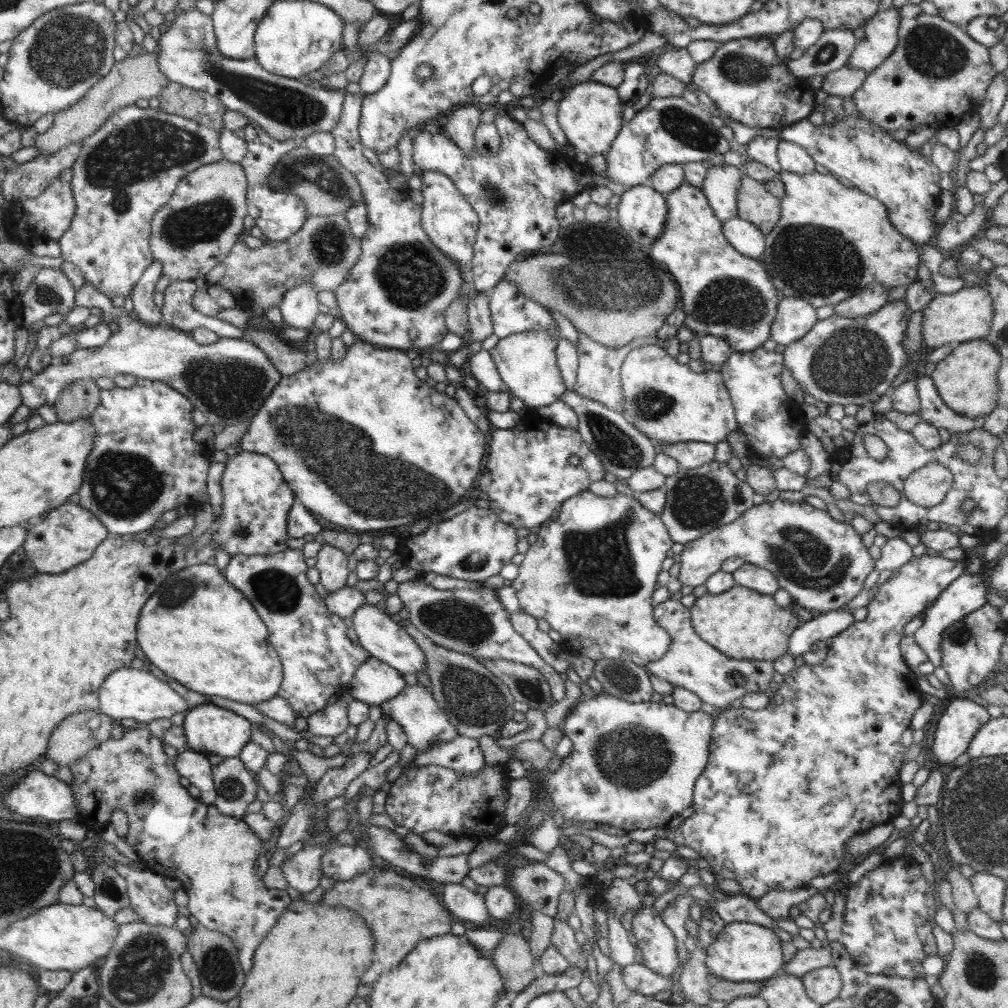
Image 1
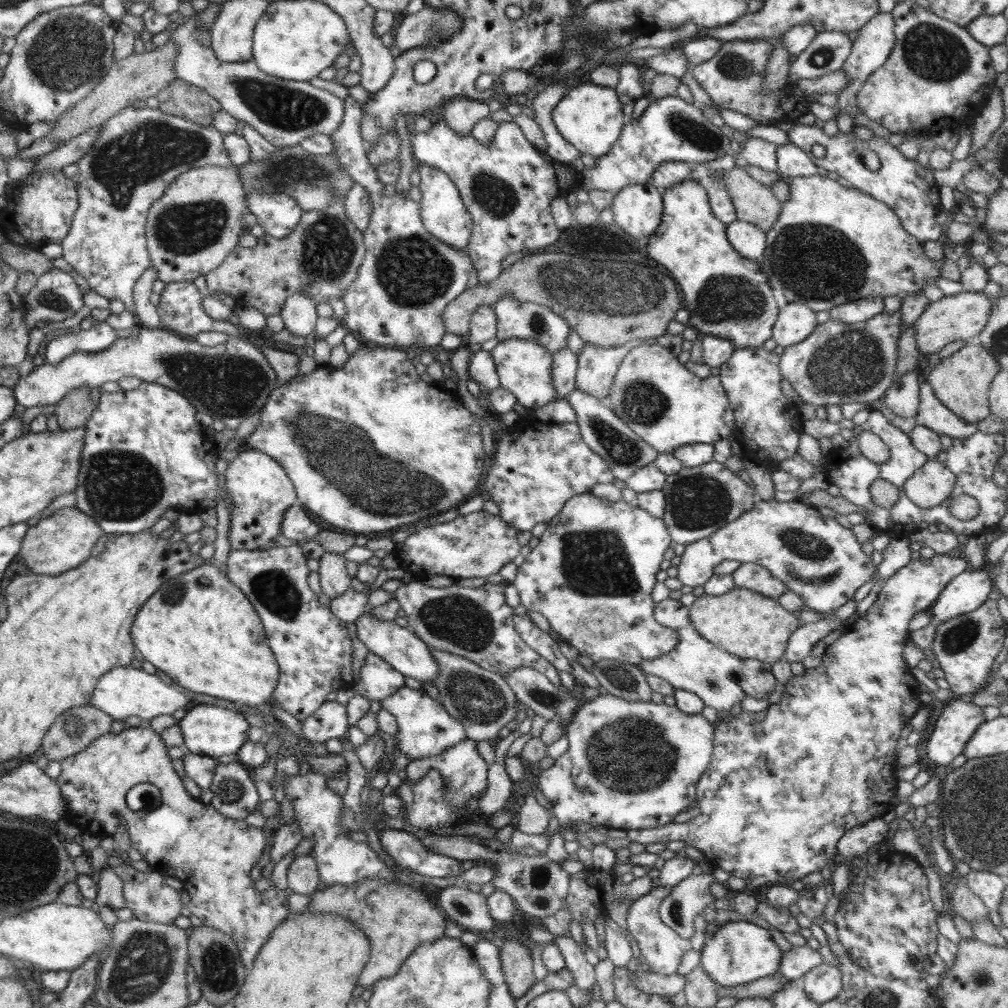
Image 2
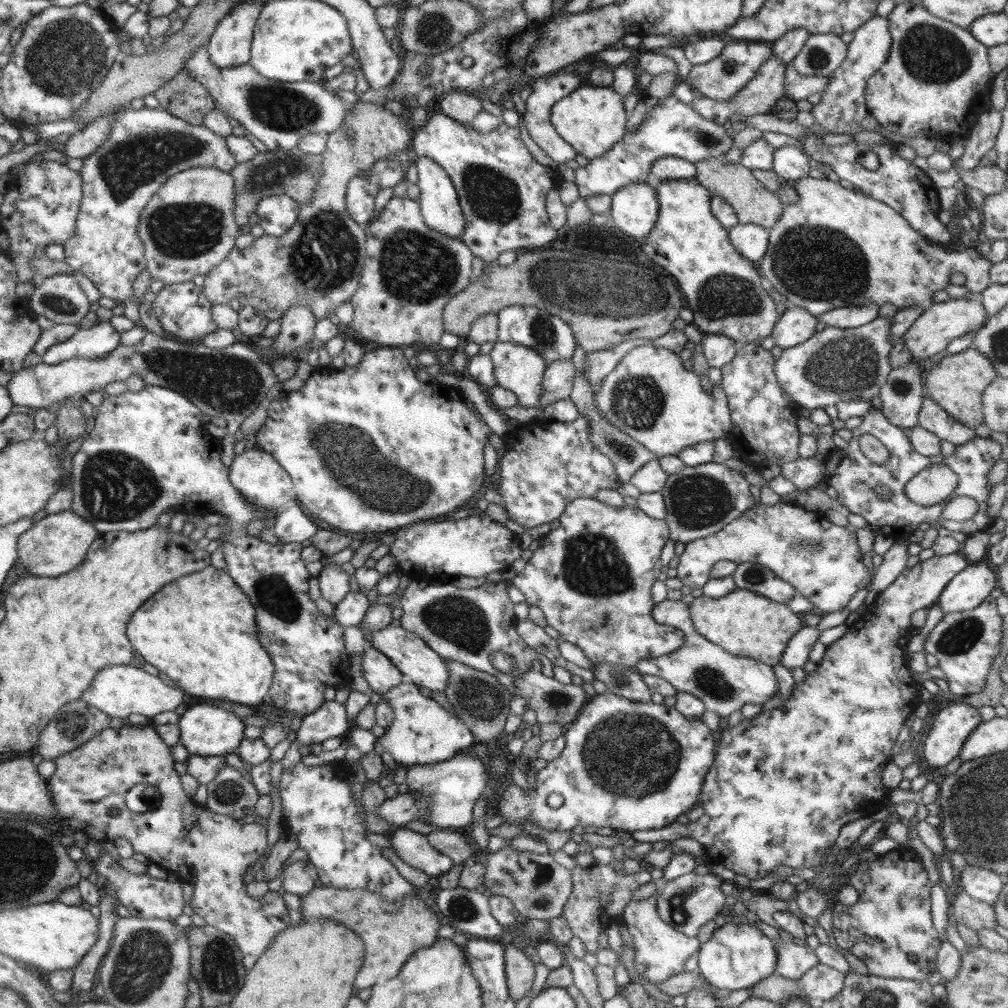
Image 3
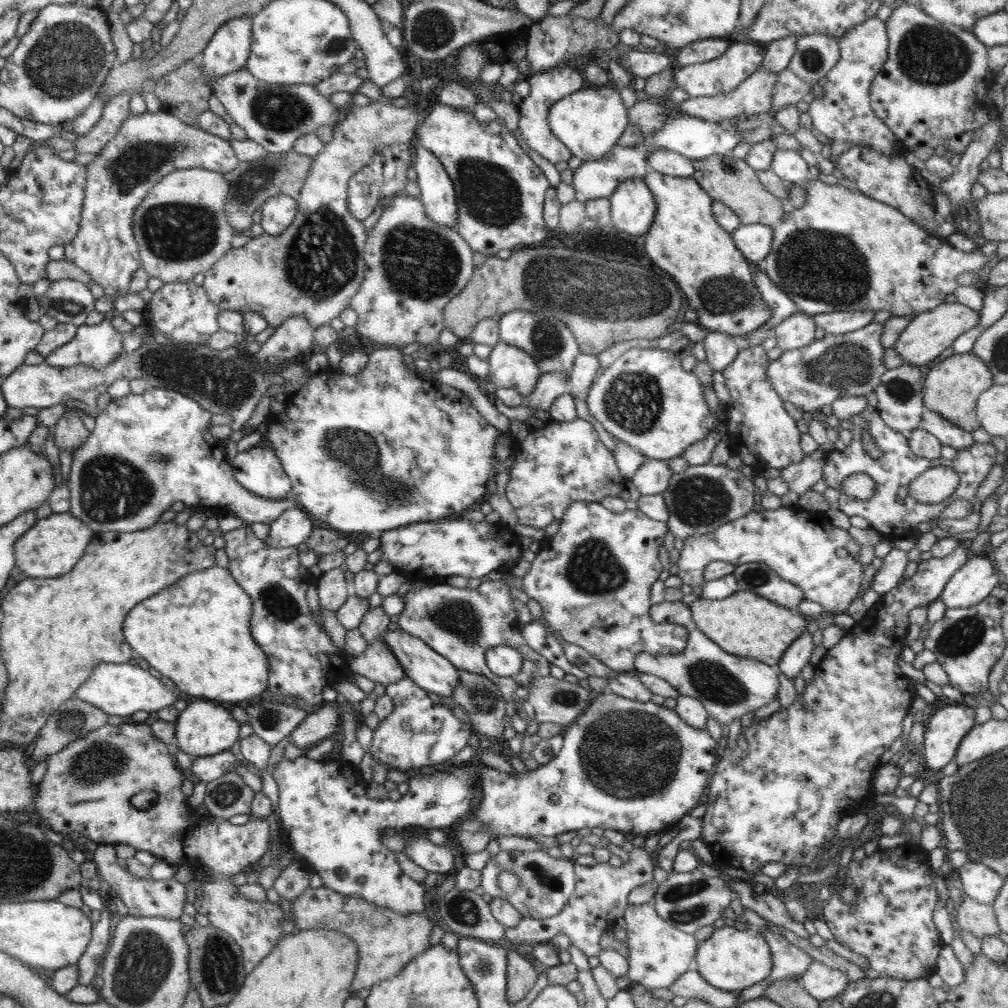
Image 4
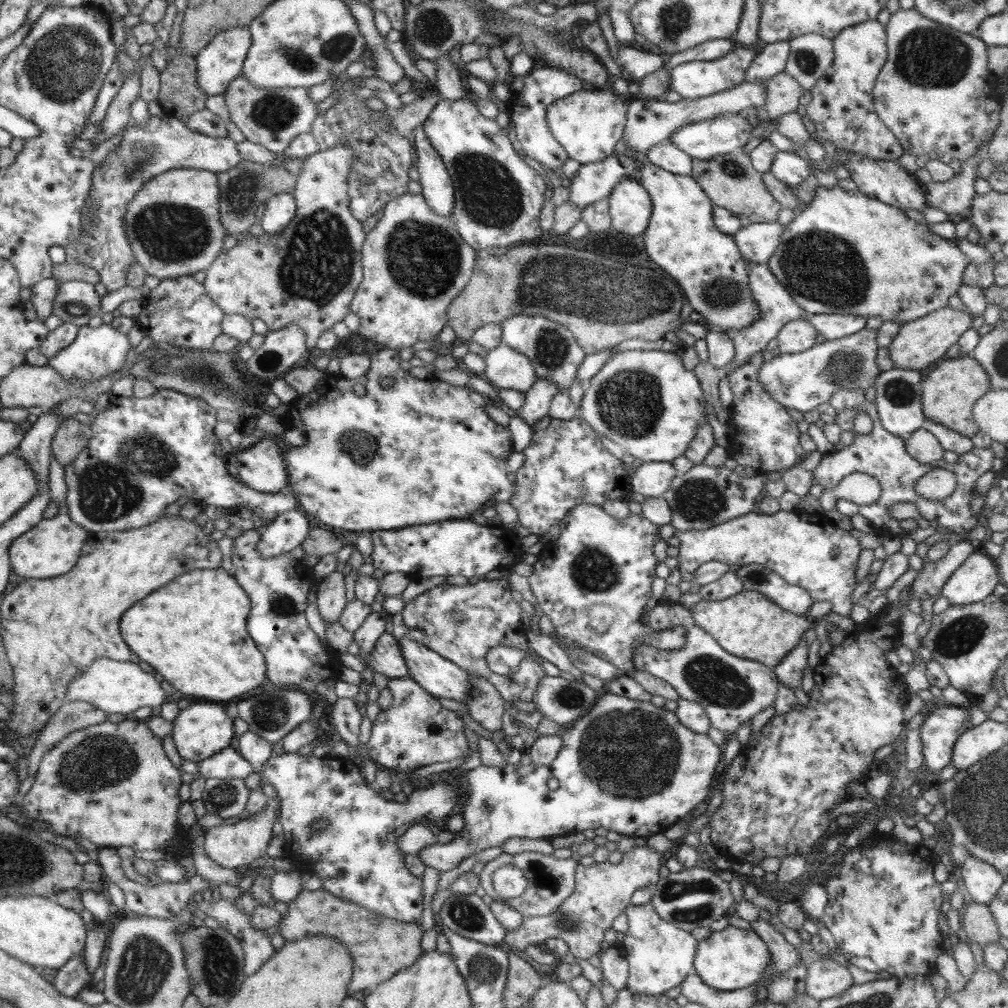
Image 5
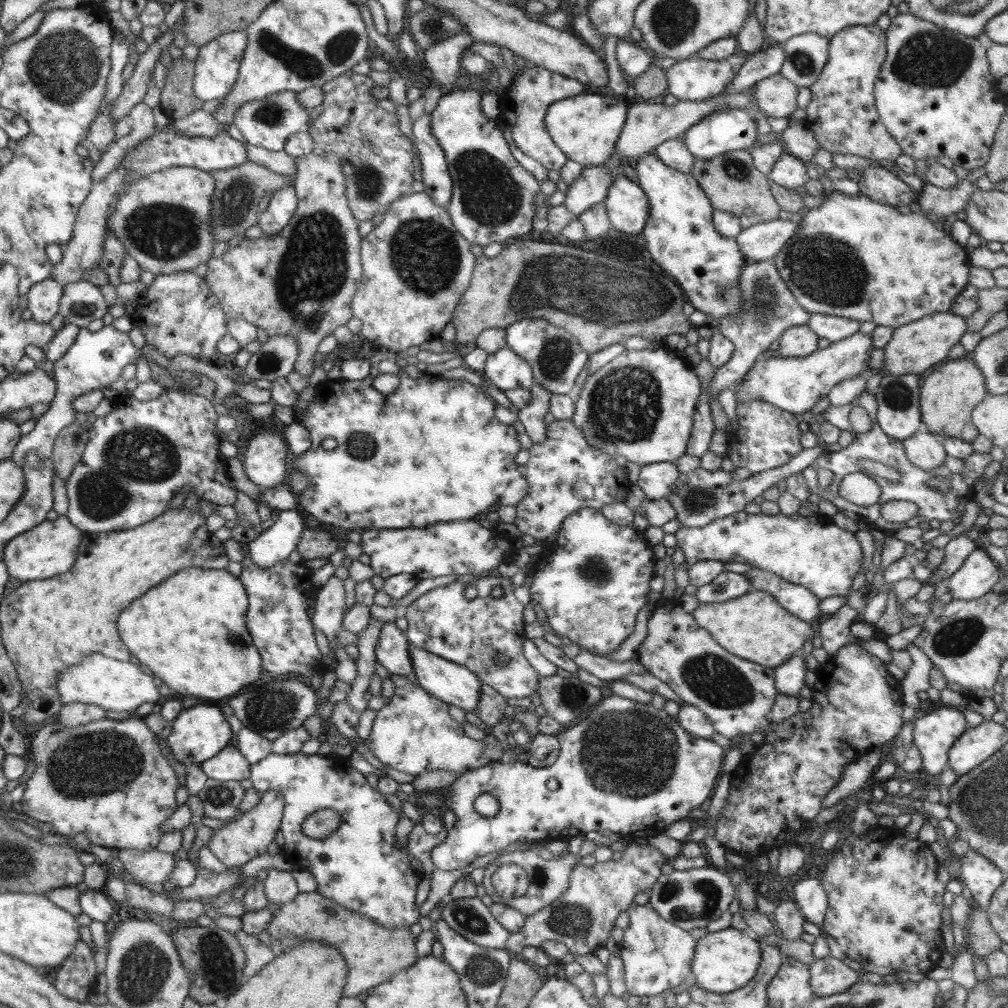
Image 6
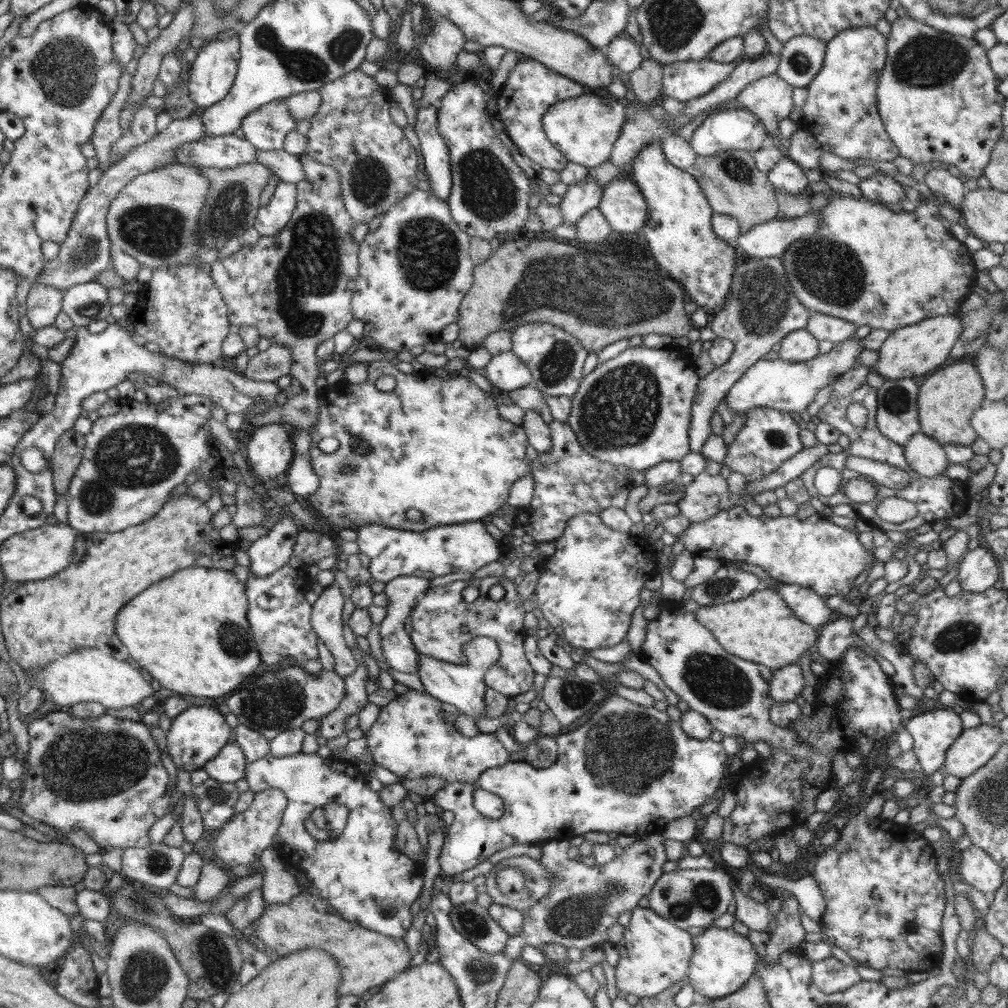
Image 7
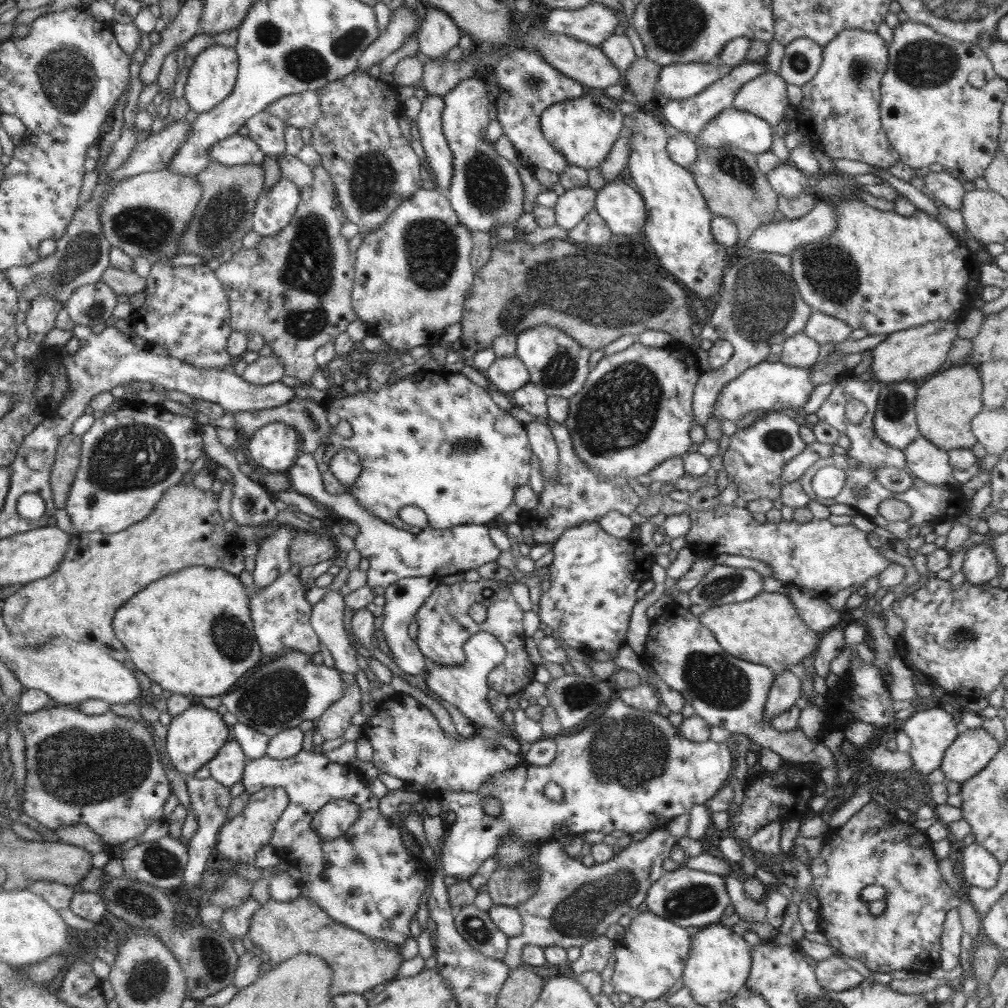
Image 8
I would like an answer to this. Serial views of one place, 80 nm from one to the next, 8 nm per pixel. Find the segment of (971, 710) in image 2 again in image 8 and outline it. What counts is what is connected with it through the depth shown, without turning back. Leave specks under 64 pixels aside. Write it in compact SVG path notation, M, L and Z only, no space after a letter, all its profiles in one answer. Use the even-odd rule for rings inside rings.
M940 707L913 712L897 728L911 738L908 756L916 770L925 775L940 769L946 749L959 735L955 718Z

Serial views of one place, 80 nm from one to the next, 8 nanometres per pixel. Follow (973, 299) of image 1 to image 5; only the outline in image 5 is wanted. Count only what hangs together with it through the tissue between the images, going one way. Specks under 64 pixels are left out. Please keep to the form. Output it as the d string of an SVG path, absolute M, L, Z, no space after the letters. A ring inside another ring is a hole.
M948 306L926 314L925 317L905 322L887 347L890 358L894 361L894 369L920 371L922 368L928 368L932 362L942 358L948 348L956 344L958 338L971 328L973 317L969 310L952 309Z

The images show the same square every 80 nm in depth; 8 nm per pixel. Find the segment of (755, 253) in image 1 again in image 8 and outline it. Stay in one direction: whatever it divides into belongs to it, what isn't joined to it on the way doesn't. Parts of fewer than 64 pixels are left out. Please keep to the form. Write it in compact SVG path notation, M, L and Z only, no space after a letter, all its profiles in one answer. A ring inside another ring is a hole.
M817 200L813 209L803 217L790 220L783 219L774 221L767 225L759 226L743 243L746 248L757 250L758 252L776 252L782 255L789 255L794 249L805 244L812 244L825 239L836 228L836 213L834 205Z

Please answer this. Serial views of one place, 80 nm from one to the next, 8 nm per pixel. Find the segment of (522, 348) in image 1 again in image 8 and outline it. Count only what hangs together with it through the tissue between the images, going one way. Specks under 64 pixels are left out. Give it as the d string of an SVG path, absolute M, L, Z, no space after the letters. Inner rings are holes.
M516 356L496 357L483 373L492 387L505 394L514 392L530 382L529 370Z

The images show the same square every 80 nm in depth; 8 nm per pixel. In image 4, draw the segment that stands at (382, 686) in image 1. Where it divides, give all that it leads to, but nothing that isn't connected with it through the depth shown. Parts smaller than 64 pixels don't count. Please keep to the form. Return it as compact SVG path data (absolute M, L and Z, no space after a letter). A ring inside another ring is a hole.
M380 638L370 643L360 655L349 657L350 671L362 674L378 684L388 686L406 676L394 653Z

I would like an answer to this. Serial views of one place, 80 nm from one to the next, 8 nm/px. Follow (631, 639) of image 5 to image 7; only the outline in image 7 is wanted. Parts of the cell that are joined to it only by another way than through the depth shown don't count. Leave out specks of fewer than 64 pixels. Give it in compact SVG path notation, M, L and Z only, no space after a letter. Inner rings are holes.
M588 513L570 518L562 536L555 543L554 556L538 565L541 574L535 586L535 606L542 611L549 629L558 632L566 644L580 646L587 652L618 644L628 634L634 611L641 603L640 592L644 584L656 575L656 556L650 545L630 533L622 534L610 529L599 515Z

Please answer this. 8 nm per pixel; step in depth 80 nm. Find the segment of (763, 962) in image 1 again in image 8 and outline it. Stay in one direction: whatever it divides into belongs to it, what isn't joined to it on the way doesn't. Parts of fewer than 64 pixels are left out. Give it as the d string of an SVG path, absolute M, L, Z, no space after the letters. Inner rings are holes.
M722 922L701 927L691 936L690 951L682 980L697 1005L708 1006L710 1002L726 1003L745 988L750 975L750 948L742 936Z

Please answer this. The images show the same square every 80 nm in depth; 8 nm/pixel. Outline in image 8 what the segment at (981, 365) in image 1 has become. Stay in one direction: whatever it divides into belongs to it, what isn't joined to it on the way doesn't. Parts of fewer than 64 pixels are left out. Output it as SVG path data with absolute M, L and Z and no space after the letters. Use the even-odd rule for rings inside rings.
M972 363L940 370L917 389L915 415L919 434L938 448L970 449L977 443L971 429L971 420L983 409L983 384L979 371Z

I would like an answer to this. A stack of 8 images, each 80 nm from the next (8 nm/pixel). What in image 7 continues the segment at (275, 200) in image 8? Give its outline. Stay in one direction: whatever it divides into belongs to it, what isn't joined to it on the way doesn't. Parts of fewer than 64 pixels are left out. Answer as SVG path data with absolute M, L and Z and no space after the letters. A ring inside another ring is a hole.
M280 181L277 184L268 205L259 207L255 216L253 227L258 230L262 237L269 238L277 235L287 225L287 222L290 220L290 217L296 208L296 195L297 186L294 183Z

